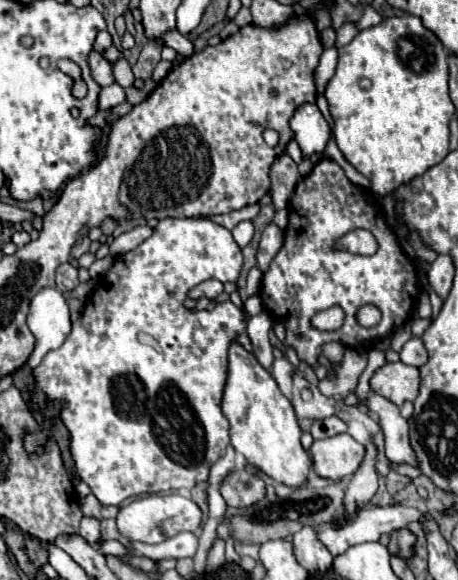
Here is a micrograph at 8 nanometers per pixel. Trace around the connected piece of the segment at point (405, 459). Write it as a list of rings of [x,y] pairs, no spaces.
[[[371,349],[369,351],[369,363],[367,369],[363,371],[355,395],[371,409],[379,415],[379,425],[385,433],[385,453],[389,457],[391,463],[407,463],[417,467],[415,463],[415,451],[411,451],[411,441],[409,441],[409,427],[407,421],[401,417],[399,407],[395,403],[391,403],[389,399],[383,399],[379,395],[375,395],[369,387],[369,379],[371,375],[383,367],[385,355],[379,349]]]

